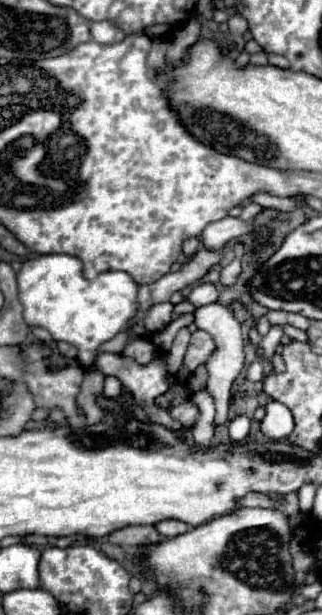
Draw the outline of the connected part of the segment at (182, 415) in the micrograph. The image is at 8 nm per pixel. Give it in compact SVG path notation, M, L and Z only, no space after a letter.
M186 400L184 404L180 404L180 406L176 406L176 408L170 408L170 414L172 414L178 422L182 422L184 426L192 426L192 424L196 422L196 418L198 418L198 408L192 406L192 404Z

